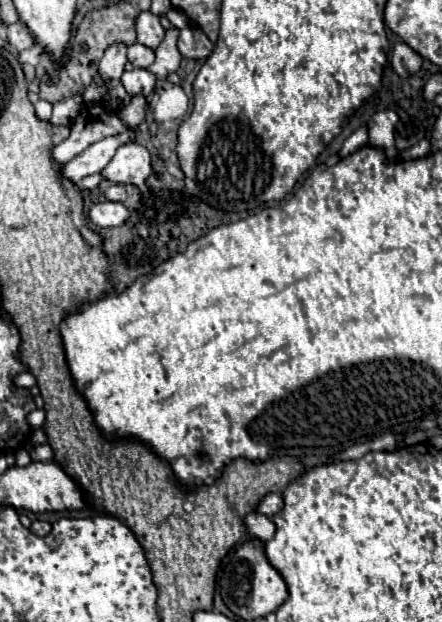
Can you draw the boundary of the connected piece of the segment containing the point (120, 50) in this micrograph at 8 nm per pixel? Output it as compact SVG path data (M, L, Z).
M114 44L106 50L98 66L98 76L102 76L102 80L118 80L124 72L124 64L126 64L126 46Z

